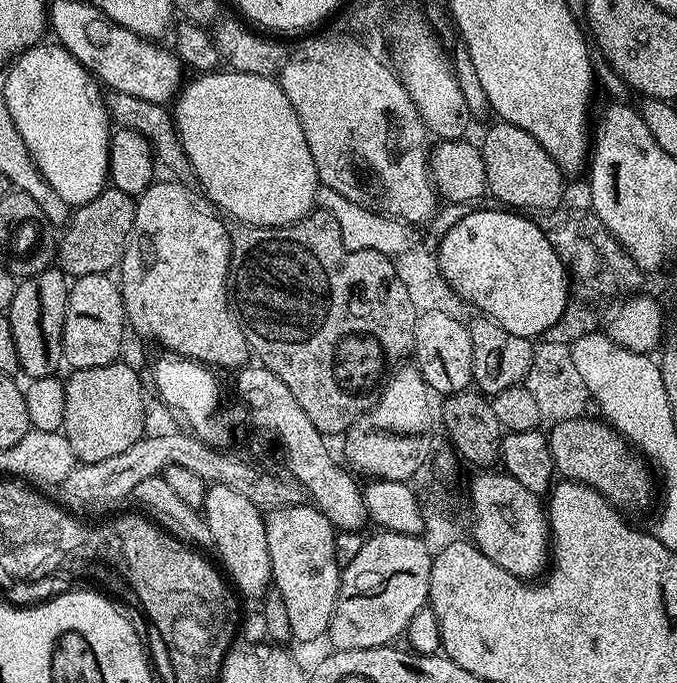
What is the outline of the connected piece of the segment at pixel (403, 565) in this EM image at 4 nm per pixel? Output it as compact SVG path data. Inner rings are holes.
M376 530L376 533L365 539L364 545L355 555L354 560L349 564L343 565L340 574L340 589L338 590L338 602L334 606L334 614L332 621L326 633L327 639L332 639L331 647L333 649L345 652L346 650L366 650L367 648L382 648L391 645L393 642L405 635L410 626L410 618L414 618L414 614L418 614L418 610L422 610L428 604L428 591L430 590L430 570L432 569L433 549L428 549L428 544L424 538L420 536L407 536L406 534L398 534L397 532L385 532Z

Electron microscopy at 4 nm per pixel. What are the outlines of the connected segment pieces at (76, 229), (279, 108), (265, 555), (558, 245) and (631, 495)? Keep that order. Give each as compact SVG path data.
M105 187L104 191L98 194L98 198L79 205L72 213L72 219L59 233L59 267L72 278L99 272L111 273L128 249L128 237L132 235L135 217L136 200L122 190Z
M231 70L206 72L197 75L195 78L197 80L192 80L189 84L187 81L175 97L174 119L184 152L190 158L192 175L197 181L200 179L200 184L204 187L202 189L203 195L221 213L229 212L234 219L240 220L236 222L244 226L251 226L253 228L283 228L286 224L294 224L297 220L303 220L309 212L313 211L316 204L316 189L318 187L316 167L314 166L314 158L310 154L310 146L306 146L306 134L302 134L302 122L298 118L298 114L294 114L294 106L290 102L290 98L286 98L280 83L271 76L259 76L258 74L246 74L245 72L234 72Z
M213 484L204 499L202 515L210 526L214 552L220 555L220 560L224 563L223 571L235 591L241 595L244 593L263 597L272 584L270 546L266 546L265 513L254 502L250 502L250 498L238 494L238 490L225 484Z
M561 206L555 212L543 213L539 217L538 223L540 229L546 234L550 246L554 246L558 258L562 258L564 267L568 269L570 277L570 299L566 310L562 314L562 318L558 318L558 322L554 322L554 326L550 326L550 330L544 332L542 340L543 342L558 342L570 346L578 338L597 331L597 328L592 324L592 320L597 320L600 325L605 323L604 307L607 306L608 300L615 298L616 292L625 291L624 293L627 293L632 290L627 290L627 288L642 283L643 280L646 280L646 276L645 273L637 269L636 263L630 258L628 251L612 237L610 230L606 230L606 226L591 210L583 212L580 208Z
M600 418L588 419L557 420L551 425L552 432L549 431L547 437L555 471L565 480L576 480L580 484L589 484L594 490L602 493L608 499L609 504L613 504L618 510L650 507L653 473L646 467L639 451L633 450L628 441L611 424Z

